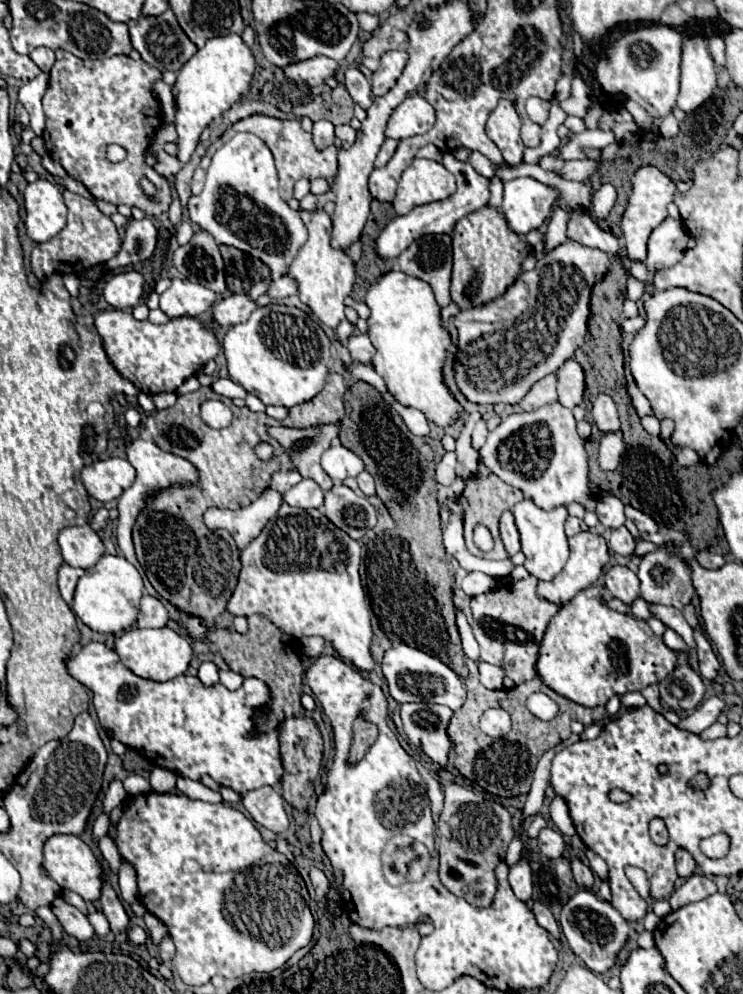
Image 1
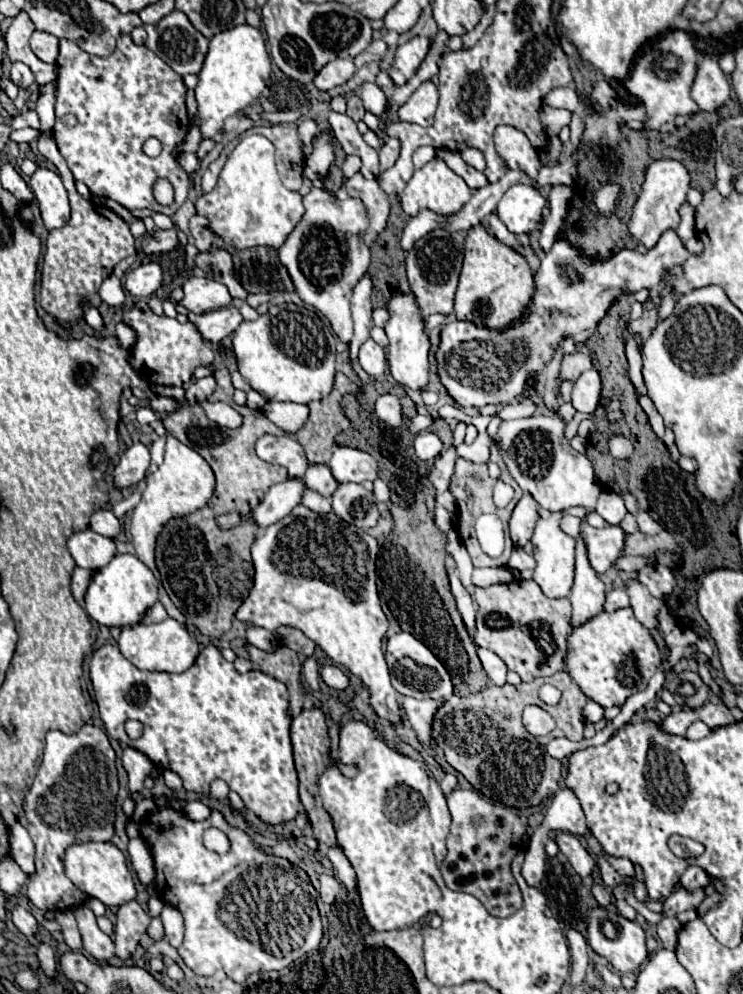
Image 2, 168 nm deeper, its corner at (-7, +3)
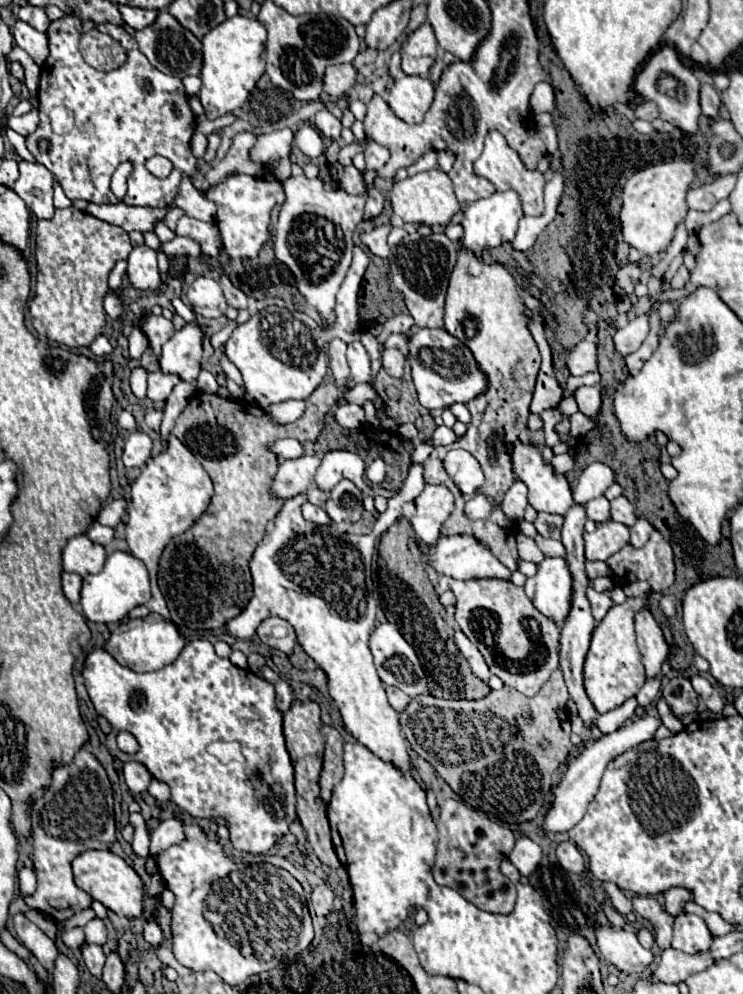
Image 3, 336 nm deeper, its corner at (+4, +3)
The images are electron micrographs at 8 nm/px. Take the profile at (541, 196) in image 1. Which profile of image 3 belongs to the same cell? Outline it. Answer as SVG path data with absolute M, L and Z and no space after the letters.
M512 190L496 192L490 198L476 200L464 208L464 216L462 216L464 234L458 238L458 248L470 250L474 256L480 256L484 250L496 248L504 242L512 242L520 218L522 218L522 206L520 206L518 194Z

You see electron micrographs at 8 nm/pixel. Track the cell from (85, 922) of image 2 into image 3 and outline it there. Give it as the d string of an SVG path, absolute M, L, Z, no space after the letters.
M84 944L82 946L82 956L84 956L84 962L86 962L86 968L90 970L92 976L100 978L102 976L102 968L104 968L104 952L102 952L102 946L96 946L96 944Z

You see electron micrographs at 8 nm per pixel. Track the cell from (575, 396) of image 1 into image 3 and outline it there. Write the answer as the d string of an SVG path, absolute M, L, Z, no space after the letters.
M582 386L574 394L578 402L578 410L590 418L596 418L600 412L600 388L598 386Z

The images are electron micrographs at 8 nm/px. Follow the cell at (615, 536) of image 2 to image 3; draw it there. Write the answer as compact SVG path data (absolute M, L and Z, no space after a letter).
M614 520L602 522L596 526L592 534L584 534L586 542L586 558L588 560L606 560L616 554L624 544L628 544L630 528L624 524L616 524Z

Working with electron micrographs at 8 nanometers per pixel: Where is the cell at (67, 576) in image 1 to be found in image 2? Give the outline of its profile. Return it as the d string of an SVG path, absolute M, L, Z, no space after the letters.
M75 568L73 570L73 578L71 578L71 592L73 592L73 598L83 606L83 596L85 596L85 590L89 586L89 580L91 580L93 572L87 570L87 568Z

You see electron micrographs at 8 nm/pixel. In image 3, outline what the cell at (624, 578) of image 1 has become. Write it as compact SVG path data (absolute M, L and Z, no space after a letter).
M642 610L640 614L636 614L636 636L638 650L642 654L642 664L646 668L646 678L656 678L670 648L650 610Z

